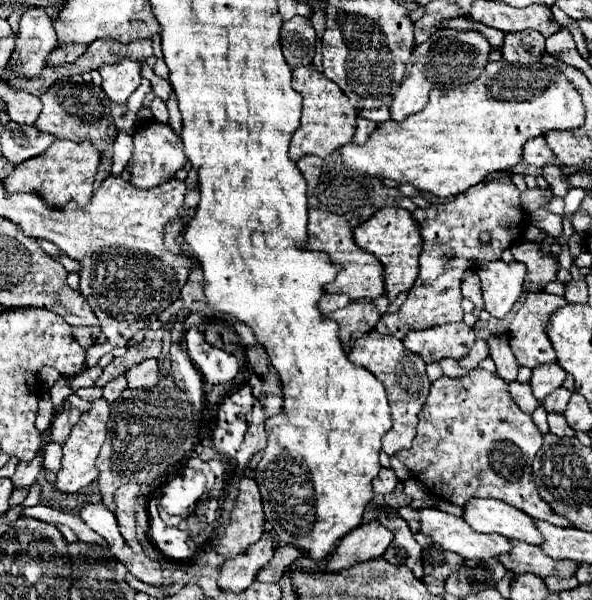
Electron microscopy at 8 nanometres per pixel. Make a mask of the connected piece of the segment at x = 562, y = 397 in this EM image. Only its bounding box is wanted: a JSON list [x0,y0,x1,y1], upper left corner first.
[541,386,571,412]

